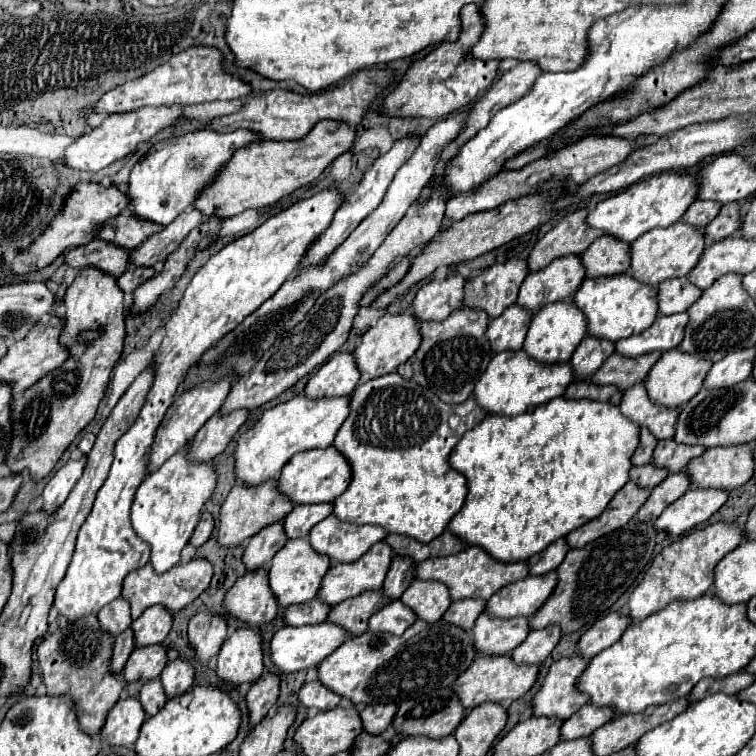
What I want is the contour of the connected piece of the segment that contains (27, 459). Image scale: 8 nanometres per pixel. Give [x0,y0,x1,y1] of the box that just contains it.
[5,268,123,482]

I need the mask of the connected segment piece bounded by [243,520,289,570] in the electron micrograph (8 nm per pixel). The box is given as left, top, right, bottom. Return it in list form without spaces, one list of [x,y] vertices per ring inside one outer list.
[[[283,520],[273,522],[271,526],[265,526],[263,530],[259,530],[259,534],[247,542],[247,548],[243,554],[243,562],[247,570],[267,566],[273,560],[273,556],[285,546],[287,540],[289,538],[283,530]]]

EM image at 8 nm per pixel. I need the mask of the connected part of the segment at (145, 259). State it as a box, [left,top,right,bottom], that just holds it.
[129,208,203,266]

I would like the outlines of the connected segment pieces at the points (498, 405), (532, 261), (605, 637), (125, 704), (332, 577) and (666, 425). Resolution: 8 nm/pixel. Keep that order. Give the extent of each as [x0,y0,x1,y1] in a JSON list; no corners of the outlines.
[[473,350,575,416],[529,210,603,272],[579,612,631,660],[101,695,145,746],[319,542,391,606],[619,382,679,440]]

